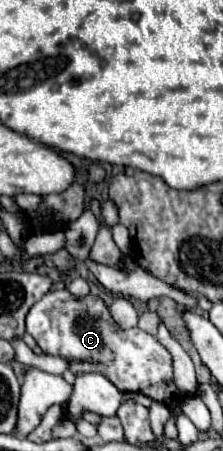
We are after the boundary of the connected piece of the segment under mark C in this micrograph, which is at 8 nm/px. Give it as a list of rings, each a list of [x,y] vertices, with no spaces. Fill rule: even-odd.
[[[53,290],[35,302],[27,314],[27,332],[35,338],[43,354],[59,356],[69,364],[69,372],[103,374],[123,394],[141,392],[169,408],[183,404],[187,394],[173,382],[173,356],[157,336],[139,326],[119,330],[107,304],[99,296],[77,298],[69,290]]]

